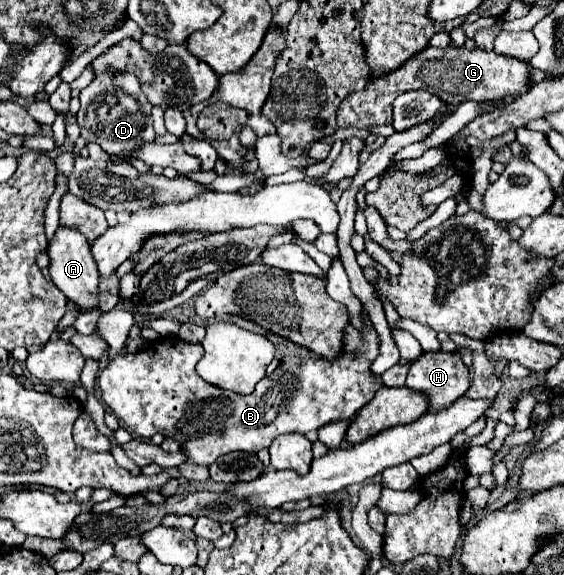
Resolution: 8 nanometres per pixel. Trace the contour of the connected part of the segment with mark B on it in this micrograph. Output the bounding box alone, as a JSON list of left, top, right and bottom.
[98,309,384,467]

